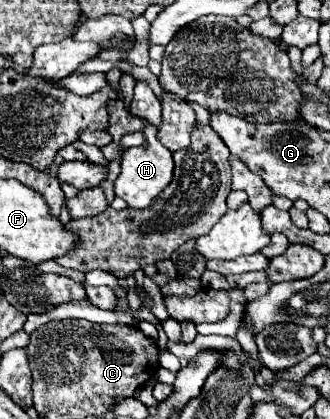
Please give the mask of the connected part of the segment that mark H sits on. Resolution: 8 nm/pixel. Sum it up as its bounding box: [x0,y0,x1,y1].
[115,121,173,209]

